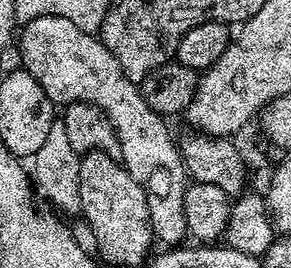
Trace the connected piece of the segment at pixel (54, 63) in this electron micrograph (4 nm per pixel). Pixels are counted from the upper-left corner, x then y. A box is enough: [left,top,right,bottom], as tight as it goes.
[19,17,187,246]

